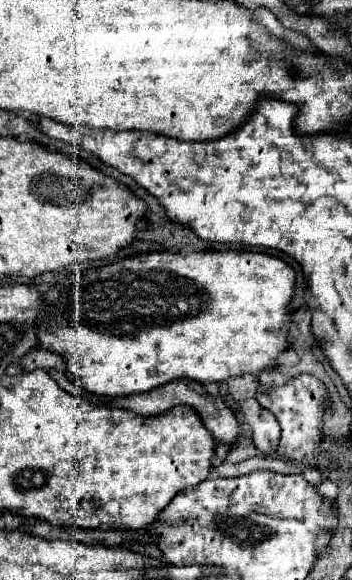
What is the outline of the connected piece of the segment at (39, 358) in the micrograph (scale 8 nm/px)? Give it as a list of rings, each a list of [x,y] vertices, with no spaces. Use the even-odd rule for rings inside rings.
[[[33,349],[29,351],[25,357],[21,357],[17,363],[21,363],[25,367],[25,371],[33,371],[33,369],[57,369],[67,373],[67,365],[63,361],[61,355],[55,355],[51,351],[43,351],[43,349]]]

